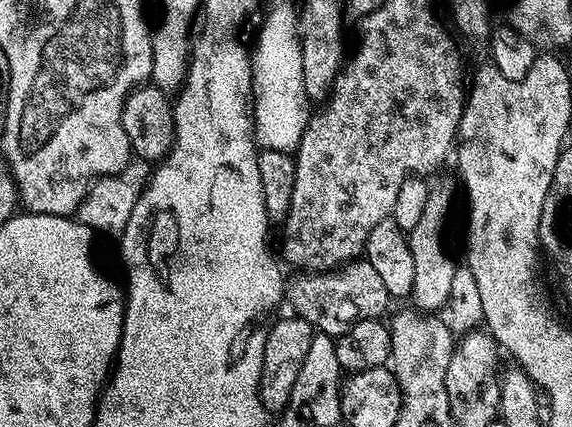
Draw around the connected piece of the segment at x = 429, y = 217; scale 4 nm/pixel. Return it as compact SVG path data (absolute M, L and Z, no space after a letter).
M438 183L426 195L426 200L422 203L422 212L418 215L418 220L414 223L414 228L408 231L408 242L410 252L414 261L414 277L412 289L409 298L414 299L413 306L423 313L438 313L449 304L452 285L458 282L460 272L458 272L458 263L454 260L454 255L450 252L450 247L446 244L446 235L442 230L446 227L446 218L450 215L450 202L454 199L454 187L450 183Z

